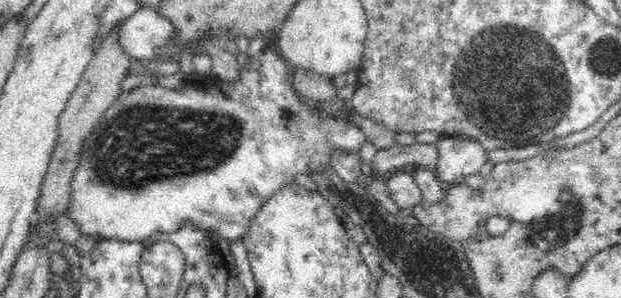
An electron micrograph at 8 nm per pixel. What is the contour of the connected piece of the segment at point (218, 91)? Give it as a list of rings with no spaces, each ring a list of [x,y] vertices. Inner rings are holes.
[[[266,46],[259,54],[247,58],[245,66],[240,67],[240,77],[236,81],[209,80],[209,84],[193,84],[193,88],[166,88],[154,83],[123,91],[117,101],[101,116],[101,120],[93,128],[93,134],[87,136],[71,182],[71,198],[67,211],[71,219],[79,225],[82,236],[89,236],[96,242],[103,239],[135,242],[142,241],[145,237],[157,238],[166,233],[177,232],[185,224],[191,223],[203,230],[217,232],[221,238],[234,241],[246,233],[253,218],[273,192],[289,182],[294,182],[297,174],[309,175],[321,168],[332,168],[330,160],[333,150],[357,153],[365,144],[365,133],[349,120],[348,109],[344,108],[333,117],[319,114],[315,109],[315,103],[300,98],[294,89],[293,70],[275,46]],[[187,110],[191,110],[193,114],[191,120],[181,120],[177,112]]]

